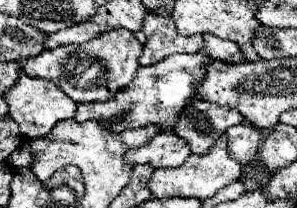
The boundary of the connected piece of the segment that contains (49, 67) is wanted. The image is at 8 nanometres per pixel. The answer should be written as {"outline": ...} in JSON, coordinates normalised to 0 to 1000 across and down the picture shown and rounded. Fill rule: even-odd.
{"outline":[[[414,135],[360,144],[286,212],[226,212],[185,240],[145,240],[118,279],[91,279],[77,337],[104,375],[145,375],[192,404],[259,500],[286,490],[360,490],[401,433],[434,413],[468,337],[461,279],[481,221],[461,183]]]}

